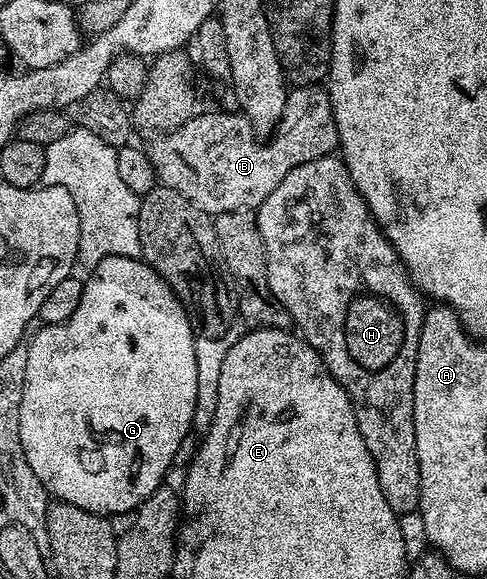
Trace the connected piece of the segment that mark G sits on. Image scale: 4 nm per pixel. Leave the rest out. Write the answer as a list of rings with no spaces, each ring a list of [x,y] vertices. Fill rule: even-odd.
[[[106,257],[88,273],[91,274],[86,274],[81,291],[81,303],[77,303],[77,311],[73,311],[73,315],[69,315],[65,323],[39,327],[35,338],[27,345],[25,383],[19,412],[19,434],[25,459],[29,467],[33,467],[33,475],[41,479],[41,483],[55,501],[73,503],[73,507],[81,507],[81,511],[115,519],[118,513],[134,514],[143,504],[144,499],[164,484],[163,476],[166,475],[167,468],[174,463],[187,433],[192,432],[194,407],[197,406],[197,351],[195,350],[197,333],[193,328],[188,306],[184,302],[184,306],[179,302],[180,294],[168,285],[167,280],[152,265],[148,265],[139,257]]]

